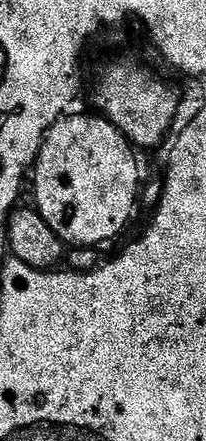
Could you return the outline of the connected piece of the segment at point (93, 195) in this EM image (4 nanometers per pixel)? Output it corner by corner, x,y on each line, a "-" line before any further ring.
101,115
63,116
46,132
32,170
34,201
54,234
70,247
99,247
126,229
140,201
135,146

